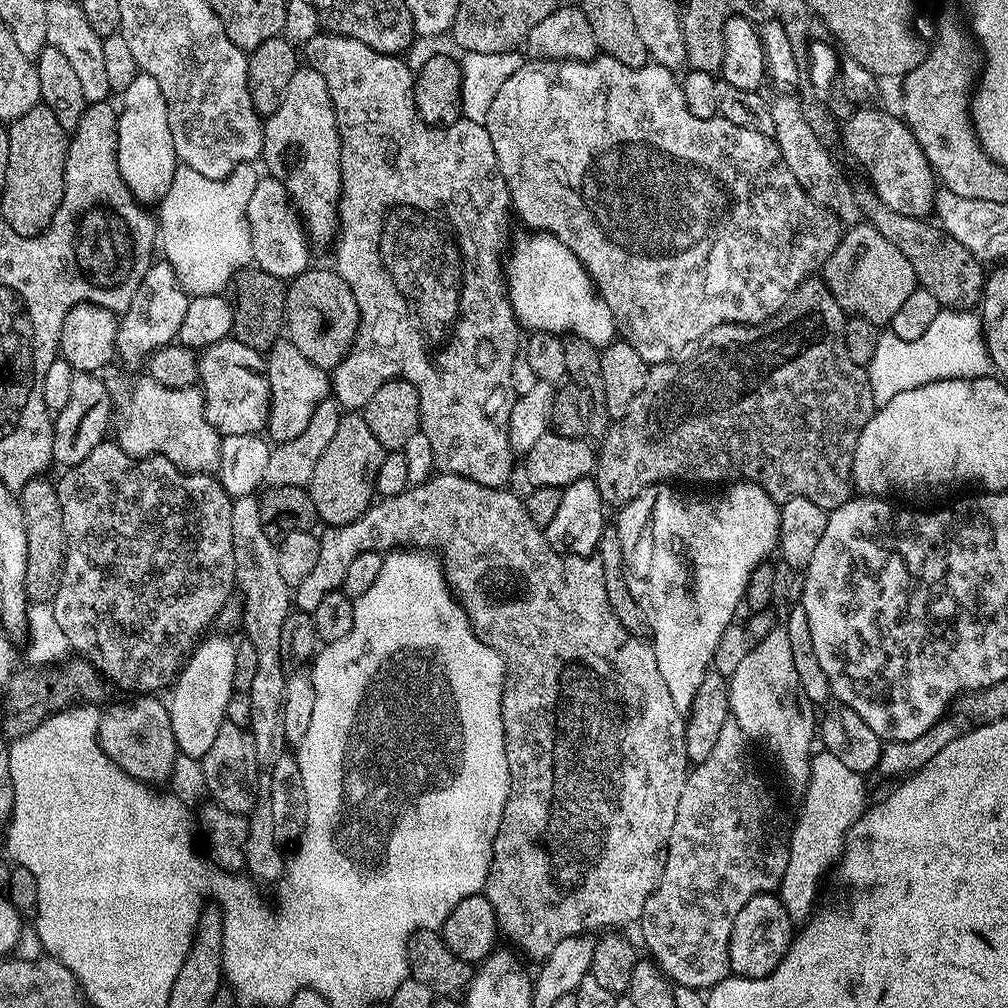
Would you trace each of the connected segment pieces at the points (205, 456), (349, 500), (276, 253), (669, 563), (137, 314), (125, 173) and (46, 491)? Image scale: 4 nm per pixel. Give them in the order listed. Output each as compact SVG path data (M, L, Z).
M144 378L132 388L124 421L115 439L126 454L135 456L165 456L189 474L208 474L219 465L219 431L204 416L204 398L199 387L167 388L154 379Z
M344 414L338 422L338 430L326 446L314 474L306 486L316 507L316 515L325 525L354 522L370 507L376 496L378 469L382 467L386 450L374 438L374 430L364 421L363 415Z
M271 178L261 179L254 186L254 194L250 194L250 202L246 206L248 228L253 234L259 233L259 228L269 228L276 240L252 241L252 258L255 267L266 270L266 274L274 274L278 279L288 282L293 276L302 274L310 266L308 260L309 237L306 235L304 221L296 211L288 192L282 187L281 181Z
M736 482L717 492L720 492L717 496L699 500L696 496L683 496L673 487L668 492L660 492L660 504L656 504L656 560L652 560L648 609L644 614L650 629L650 643L658 658L658 671L666 681L674 706L685 714L691 713L698 686L702 686L702 678L706 678L712 668L722 630L733 623L735 616L732 615L736 607L741 607L750 574L771 557L768 556L771 552L773 555L780 538L780 510L766 490L756 484Z
M152 263L134 294L134 302L130 302L130 306L119 317L116 329L119 359L124 359L128 364L136 364L139 360L141 363L147 361L154 350L173 343L179 337L189 299L189 293L180 284L178 274L171 264Z
M137 71L134 82L122 93L124 105L119 105L116 129L118 130L118 170L126 186L141 202L163 200L174 178L178 161L174 150L174 138L170 134L170 122L166 110L166 98L158 82L150 74Z
M48 478L31 480L18 489L26 526L26 594L34 604L47 604L58 594L68 554L68 543L62 526L62 506L58 506L56 486L51 479L44 479Z

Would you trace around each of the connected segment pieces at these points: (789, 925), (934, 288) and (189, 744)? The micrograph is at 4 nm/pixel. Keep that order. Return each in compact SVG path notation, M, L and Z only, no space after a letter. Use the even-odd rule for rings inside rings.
M760 892L742 910L738 910L738 918L734 918L734 930L730 934L730 969L737 976L745 976L757 980L769 976L782 962L786 950L794 939L794 922L790 914L786 914L786 906L782 906L779 895Z
M866 190L866 192L857 191L855 197L863 219L872 224L878 230L878 234L882 234L882 238L890 238L890 242L894 242L894 246L898 246L898 250L902 250L902 254L906 254L906 258L910 258L910 266L914 266L917 285L925 288L930 294L934 294L934 298L938 298L941 309L972 310L979 305L984 295L986 272L985 269L980 269L982 267L981 261L973 256L970 250L966 250L966 246L959 244L953 236L945 234L939 227L933 226L931 228L928 225L930 223L925 222L923 219L907 217L888 209L872 190Z
M211 636L201 639L193 648L192 655L171 685L172 700L167 701L170 726L174 730L179 755L189 756L193 762L204 759L206 750L210 750L210 745L218 735L218 730L226 723L226 702L230 702L234 691L232 683L236 644L224 636Z

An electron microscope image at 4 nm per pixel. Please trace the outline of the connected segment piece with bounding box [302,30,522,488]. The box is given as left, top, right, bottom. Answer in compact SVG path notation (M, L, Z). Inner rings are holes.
M321 30L316 33L314 38L310 38L302 45L302 60L305 65L314 70L318 70L318 74L322 74L322 78L326 81L326 90L330 90L330 102L334 106L334 114L336 115L336 125L338 126L338 134L340 135L340 202L338 205L338 235L335 237L334 245L336 244L336 264L334 270L346 282L346 286L350 286L350 290L354 294L354 302L358 306L358 314L360 315L360 324L356 328L356 340L352 344L351 350L345 355L337 368L331 369L330 372L330 392L334 399L340 403L341 409L344 410L362 410L368 404L370 398L374 398L374 390L378 390L378 386L382 386L388 380L408 380L418 390L418 398L420 399L420 431L424 433L427 440L427 446L432 453L432 463L437 473L449 472L455 476L462 478L470 478L474 482L478 482L482 486L490 486L491 488L504 488L507 485L507 480L512 476L512 459L514 453L511 448L511 439L508 436L508 423L510 422L511 408L514 401L514 389L512 386L512 375L514 374L514 362L516 357L522 352L522 336L520 340L520 332L522 333L521 325L516 318L516 311L512 309L512 297L510 295L509 285L506 283L506 252L504 256L504 243L508 240L508 212L513 211L512 199L508 193L506 186L506 178L502 178L500 167L498 166L498 158L494 154L494 142L490 142L490 134L488 129L483 124L478 122L470 122L466 119L458 119L450 126L445 128L433 128L431 124L423 124L420 116L416 113L414 106L414 90L412 89L412 81L414 72L407 67L405 61L396 54L385 54L374 50L370 46L366 46L366 42L358 42L354 38L346 38L345 36L337 36L334 32Z

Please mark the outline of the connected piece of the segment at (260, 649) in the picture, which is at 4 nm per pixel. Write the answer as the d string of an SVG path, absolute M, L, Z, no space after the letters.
M253 494L250 496L238 496L233 499L232 509L230 510L230 534L234 534L234 566L236 567L236 583L238 585L238 592L244 595L244 633L250 643L254 646L254 651L258 654L258 671L254 677L254 686L250 686L248 691L248 697L250 698L250 714L252 715L252 726L251 733L256 737L257 741L264 742L264 740L276 740L279 741L282 736L281 729L281 716L284 712L283 710L283 698L284 698L284 681L286 679L286 661L280 654L280 647L282 646L282 622L286 622L288 613L290 611L290 585L286 582L282 582L282 573L278 570L278 558L276 557L276 548L274 547L274 540L270 537L269 529L265 528L262 522L262 514L260 513L260 497L259 495Z

